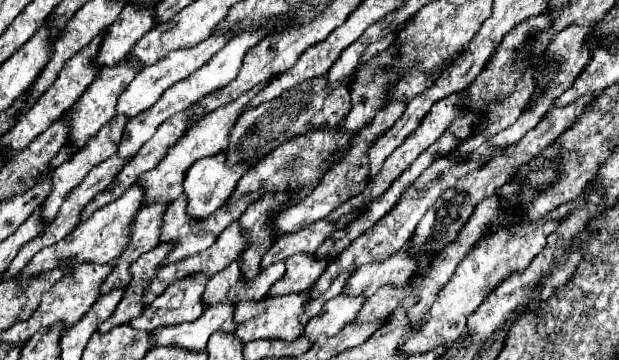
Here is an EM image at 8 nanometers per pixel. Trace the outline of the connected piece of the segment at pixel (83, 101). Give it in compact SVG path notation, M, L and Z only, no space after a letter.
M126 57L120 59L118 63L114 63L116 67L102 67L100 75L96 77L96 81L86 89L86 93L74 103L72 109L72 117L70 117L70 143L76 143L78 147L84 147L86 141L90 137L96 135L96 131L102 129L102 125L106 125L114 115L114 107L118 101L118 95L128 87L128 83L134 79L134 75L138 75L138 71L134 71L134 67L130 67L130 63L126 63Z

